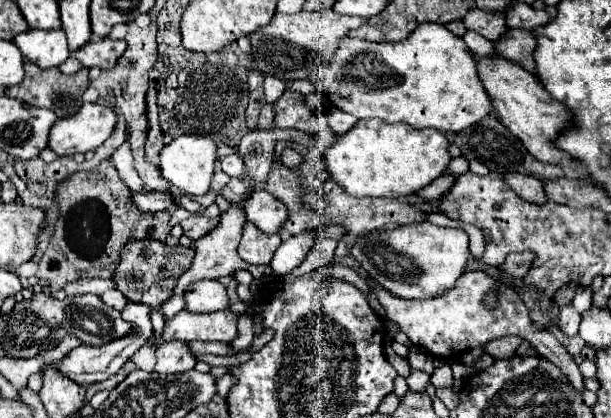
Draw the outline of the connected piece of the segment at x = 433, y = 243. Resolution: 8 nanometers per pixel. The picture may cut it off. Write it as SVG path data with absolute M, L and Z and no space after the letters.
M430 222L404 224L392 230L370 230L352 248L358 264L380 286L398 298L432 298L448 292L470 258L468 234L462 228L440 228Z

